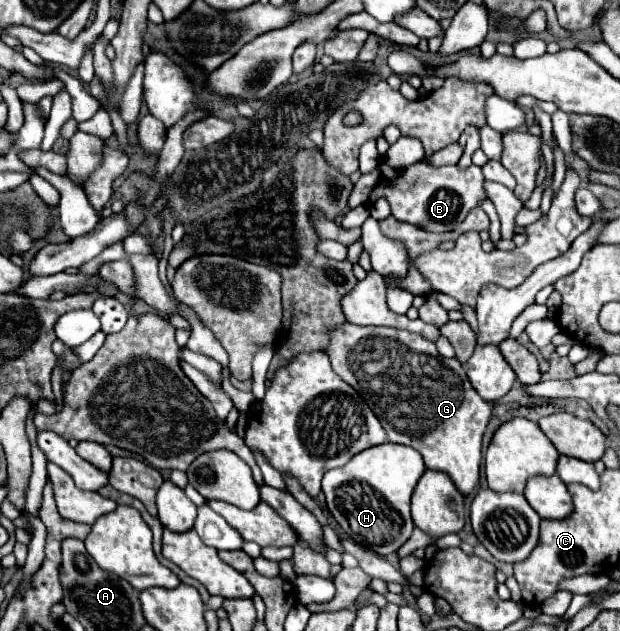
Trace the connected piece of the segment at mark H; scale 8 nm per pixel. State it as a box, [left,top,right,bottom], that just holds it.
[322,443,426,555]

